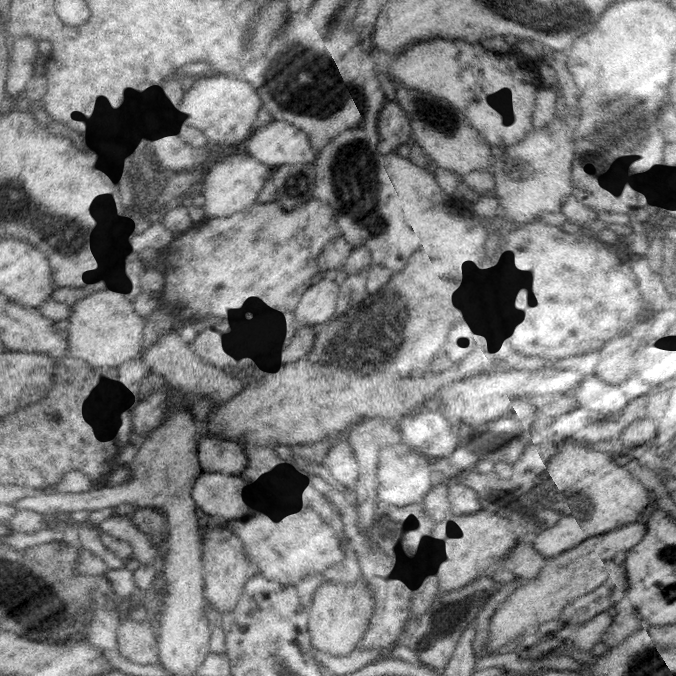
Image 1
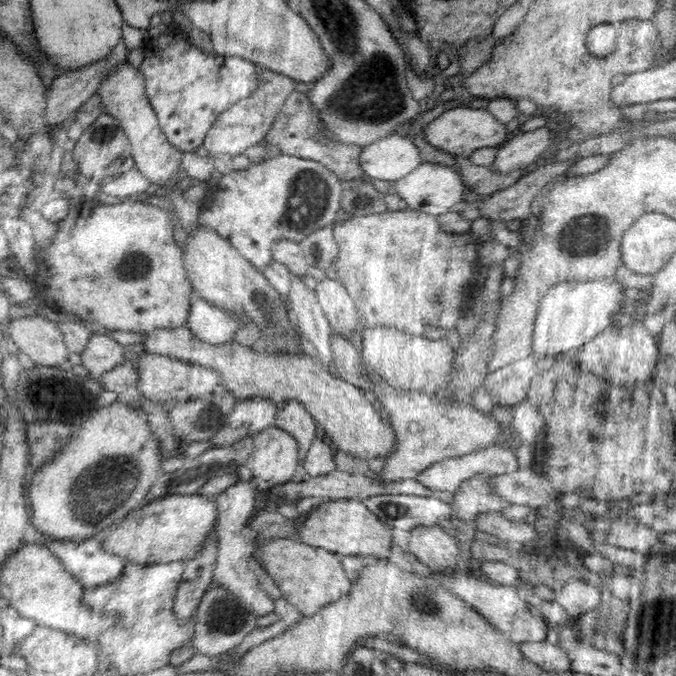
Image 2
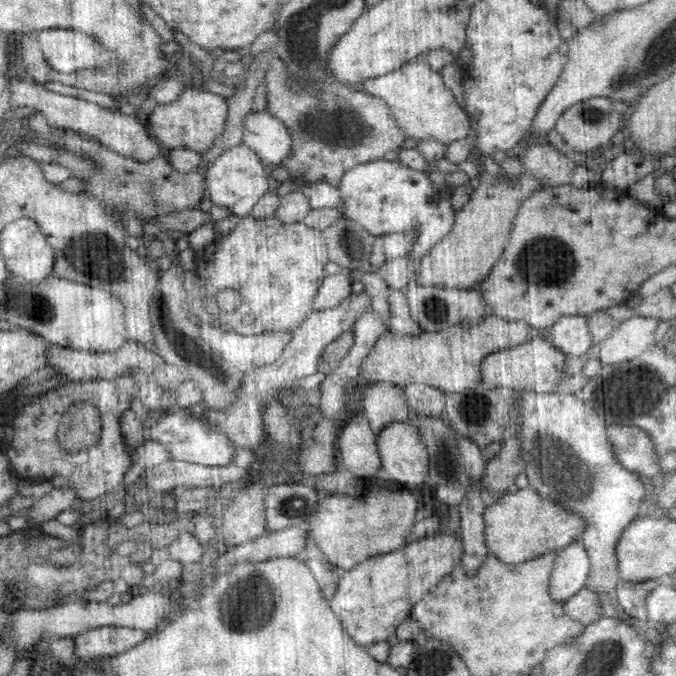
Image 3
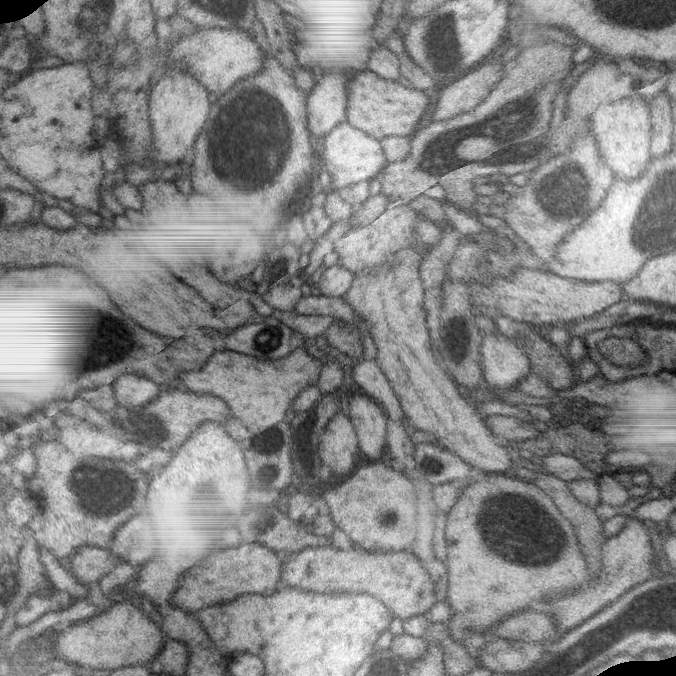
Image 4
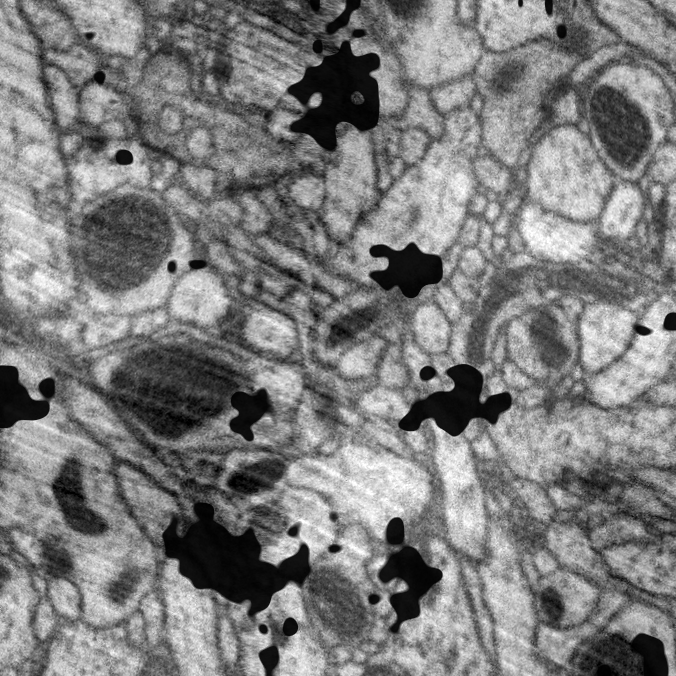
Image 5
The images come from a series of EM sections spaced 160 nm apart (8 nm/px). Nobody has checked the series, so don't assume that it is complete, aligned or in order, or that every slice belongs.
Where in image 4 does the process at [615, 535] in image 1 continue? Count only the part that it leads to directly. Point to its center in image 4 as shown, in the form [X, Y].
[245, 667]

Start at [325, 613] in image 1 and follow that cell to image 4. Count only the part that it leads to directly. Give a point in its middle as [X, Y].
[400, 581]

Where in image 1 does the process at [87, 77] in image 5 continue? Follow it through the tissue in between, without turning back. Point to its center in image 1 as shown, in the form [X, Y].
[136, 640]

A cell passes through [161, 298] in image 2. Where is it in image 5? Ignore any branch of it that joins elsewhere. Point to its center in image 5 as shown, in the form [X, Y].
[431, 635]

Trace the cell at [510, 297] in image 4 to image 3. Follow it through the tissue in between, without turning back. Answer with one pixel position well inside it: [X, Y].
[73, 367]

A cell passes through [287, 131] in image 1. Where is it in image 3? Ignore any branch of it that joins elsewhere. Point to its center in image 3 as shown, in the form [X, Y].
[264, 135]

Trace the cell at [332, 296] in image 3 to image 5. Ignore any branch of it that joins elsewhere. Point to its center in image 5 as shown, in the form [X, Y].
[430, 327]

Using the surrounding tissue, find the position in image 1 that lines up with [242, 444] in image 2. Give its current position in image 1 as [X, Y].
[432, 453]

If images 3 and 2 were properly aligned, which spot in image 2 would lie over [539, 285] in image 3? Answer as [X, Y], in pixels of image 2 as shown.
[133, 284]

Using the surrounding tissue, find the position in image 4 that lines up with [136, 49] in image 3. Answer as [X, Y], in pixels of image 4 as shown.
[403, 40]

